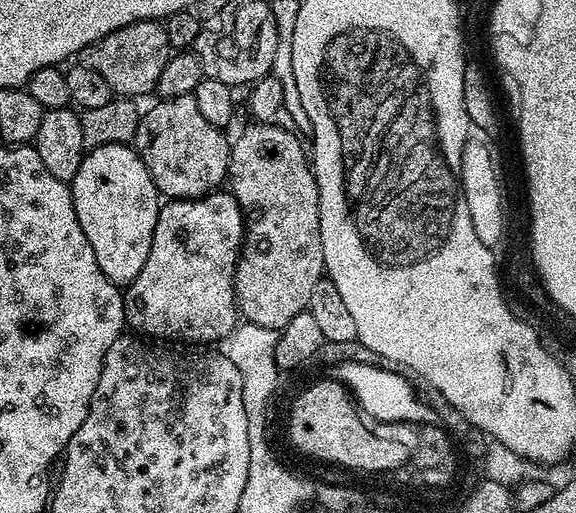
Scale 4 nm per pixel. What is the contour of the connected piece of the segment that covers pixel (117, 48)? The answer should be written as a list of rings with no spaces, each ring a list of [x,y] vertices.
[[[143,20],[122,26],[122,30],[114,30],[98,43],[86,46],[78,54],[78,60],[90,70],[98,70],[117,97],[141,98],[147,92],[155,93],[156,83],[173,53],[164,24],[158,20]]]

